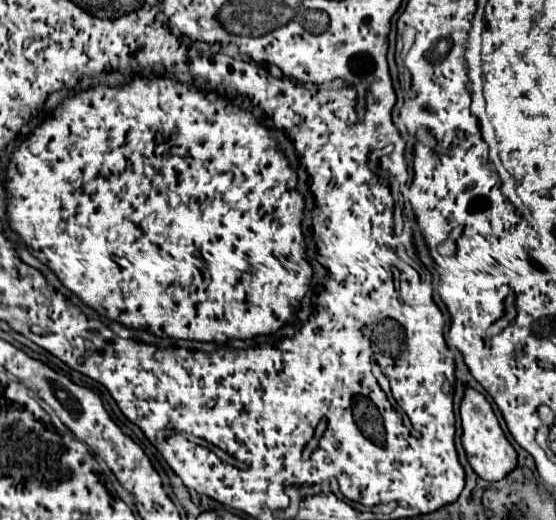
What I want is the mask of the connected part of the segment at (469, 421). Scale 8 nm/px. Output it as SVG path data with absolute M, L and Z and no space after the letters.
M468 388L464 392L462 404L460 404L460 418L462 418L462 446L466 452L466 458L470 462L470 466L474 468L474 472L484 478L484 480L500 480L504 478L514 466L516 466L516 452L510 446L510 442L506 440L498 418L494 416L492 406L488 404L488 400L484 398L484 394L480 394L474 388Z

